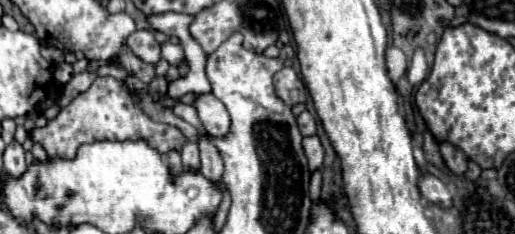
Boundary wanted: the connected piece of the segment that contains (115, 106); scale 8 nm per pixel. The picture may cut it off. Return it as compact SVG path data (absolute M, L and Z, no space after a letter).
M112 76L96 78L92 86L78 94L66 108L62 108L56 118L48 120L44 128L34 128L30 132L32 142L38 142L48 156L54 158L76 158L76 152L82 144L92 144L100 140L144 140L150 148L154 148L158 154L168 154L172 150L182 150L186 144L186 136L170 124L154 122L148 114L144 114L136 102L134 92L126 90L120 80Z

